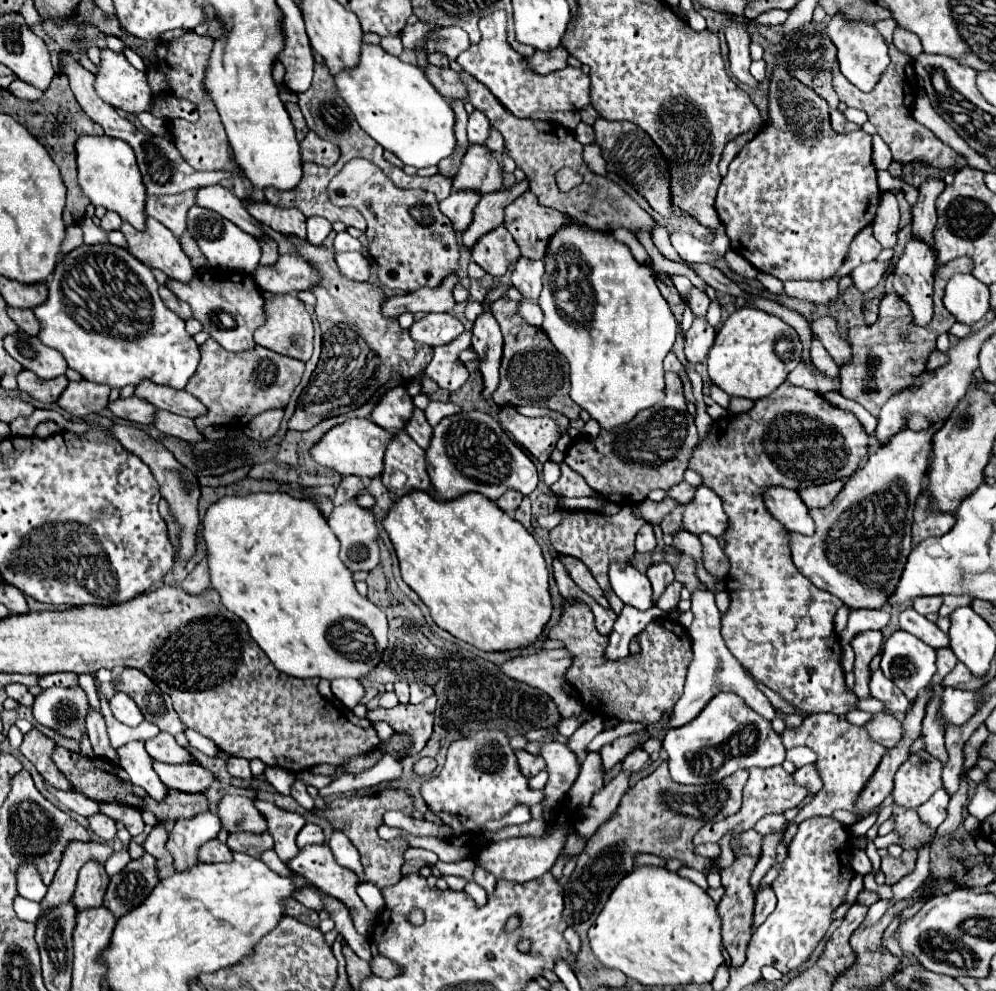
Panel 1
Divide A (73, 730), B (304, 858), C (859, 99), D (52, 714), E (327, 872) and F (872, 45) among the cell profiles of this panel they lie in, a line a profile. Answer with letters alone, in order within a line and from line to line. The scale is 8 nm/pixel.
A D
B E
C
F

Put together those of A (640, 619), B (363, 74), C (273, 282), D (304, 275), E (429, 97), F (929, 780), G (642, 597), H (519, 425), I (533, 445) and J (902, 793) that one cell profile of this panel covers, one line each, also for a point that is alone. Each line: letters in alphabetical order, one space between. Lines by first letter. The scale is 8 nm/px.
A
B E
C D
F J
G
H I

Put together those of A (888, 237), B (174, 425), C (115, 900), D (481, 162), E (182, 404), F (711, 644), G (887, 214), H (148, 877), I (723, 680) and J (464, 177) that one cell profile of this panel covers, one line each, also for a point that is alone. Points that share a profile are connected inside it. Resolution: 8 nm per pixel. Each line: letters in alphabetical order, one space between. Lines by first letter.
A G
B
C H
D J
E
F I

